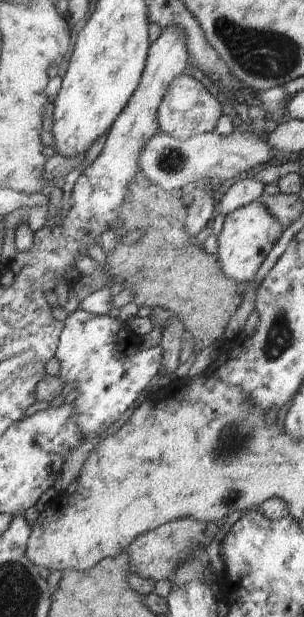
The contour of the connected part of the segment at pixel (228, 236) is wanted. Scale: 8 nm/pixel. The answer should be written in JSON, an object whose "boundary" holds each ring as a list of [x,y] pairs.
{"boundary":[[[254,200],[252,204],[242,206],[242,208],[238,208],[225,217],[224,228],[217,236],[220,270],[230,280],[234,280],[237,284],[243,284],[254,279],[254,276],[260,270],[260,266],[266,260],[268,252],[278,242],[285,229],[266,210],[266,206],[260,200]]]}

